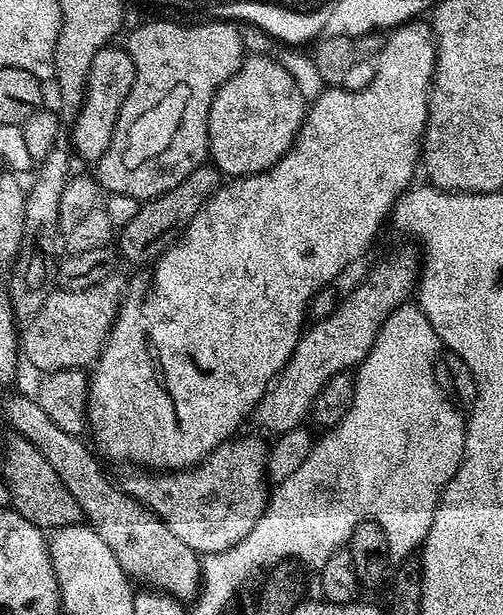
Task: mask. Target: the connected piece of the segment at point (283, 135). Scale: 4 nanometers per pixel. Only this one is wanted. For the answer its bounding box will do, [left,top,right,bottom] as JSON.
[208,54,307,178]

